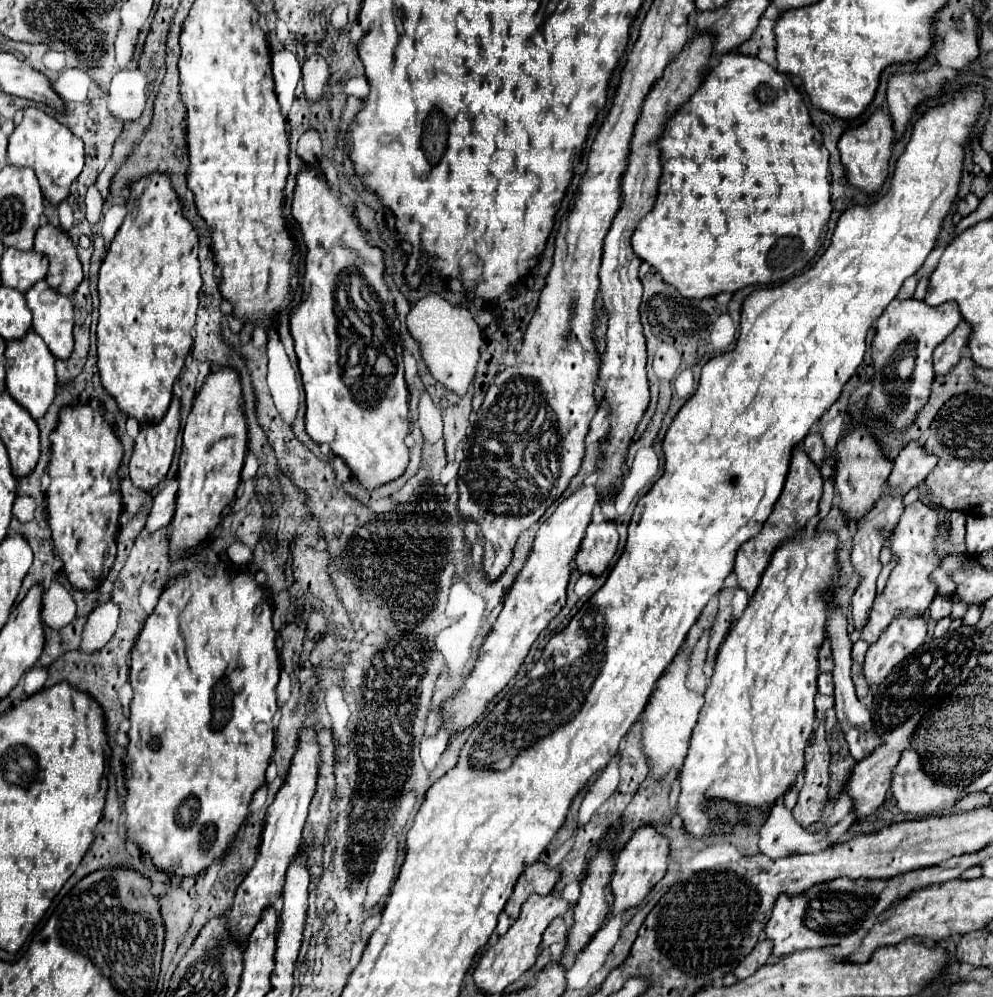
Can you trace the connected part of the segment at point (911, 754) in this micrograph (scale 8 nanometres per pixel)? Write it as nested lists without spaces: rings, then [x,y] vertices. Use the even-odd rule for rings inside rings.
[[[910,747],[902,751],[898,765],[892,769],[892,795],[894,795],[900,811],[906,811],[906,813],[928,815],[928,813],[934,813],[940,809],[952,809],[964,791],[966,791],[966,787],[948,787],[944,783],[938,783],[938,781],[926,777],[926,773],[922,771],[918,753]]]

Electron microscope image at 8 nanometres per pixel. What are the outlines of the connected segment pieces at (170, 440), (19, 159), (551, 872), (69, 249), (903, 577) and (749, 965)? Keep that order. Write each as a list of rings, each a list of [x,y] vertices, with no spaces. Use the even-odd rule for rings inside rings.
[[[174,397],[166,415],[158,423],[142,427],[140,435],[136,437],[134,453],[130,459],[130,479],[132,479],[134,487],[138,487],[142,491],[152,491],[166,477],[170,463],[172,463],[172,457],[174,457],[178,431],[180,431],[180,401]]]
[[[28,107],[22,113],[22,121],[16,125],[8,143],[10,165],[34,169],[42,195],[52,203],[60,205],[70,195],[70,185],[76,181],[84,167],[84,143],[54,117],[46,115],[42,109]]]
[[[536,861],[536,865],[526,865],[506,903],[506,913],[516,919],[520,915],[520,907],[530,895],[548,895],[558,883],[558,879],[560,867],[548,867],[542,861]]]
[[[46,223],[36,233],[34,251],[46,255],[50,261],[46,283],[58,293],[72,295],[84,277],[76,247],[70,237],[62,229]]]
[[[914,501],[912,505],[908,505],[902,513],[902,519],[898,519],[898,525],[892,535],[892,553],[898,557],[898,563],[890,573],[884,591],[876,595],[870,621],[862,629],[860,637],[862,641],[866,641],[868,645],[878,641],[880,633],[886,631],[890,621],[898,615],[920,617],[926,613],[932,599],[936,597],[936,585],[928,579],[930,573],[940,565],[940,559],[934,553],[936,539],[938,539],[938,511],[922,501]]]
[[[770,939],[758,941],[758,945],[754,947],[754,951],[734,969],[736,979],[746,979],[746,977],[750,977],[756,969],[760,969],[760,965],[768,963],[770,957],[772,957],[772,941],[770,941]]]

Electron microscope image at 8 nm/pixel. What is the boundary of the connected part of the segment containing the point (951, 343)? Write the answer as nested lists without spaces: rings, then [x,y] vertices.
[[[962,321],[936,349],[934,349],[934,375],[946,375],[958,361],[960,355],[966,349],[966,337],[970,335],[970,329],[966,321]]]

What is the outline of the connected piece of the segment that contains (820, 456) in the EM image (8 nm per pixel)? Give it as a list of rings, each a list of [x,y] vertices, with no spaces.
[[[810,433],[804,443],[802,443],[802,449],[808,453],[808,457],[816,463],[816,467],[822,467],[824,463],[824,441],[818,433]]]

